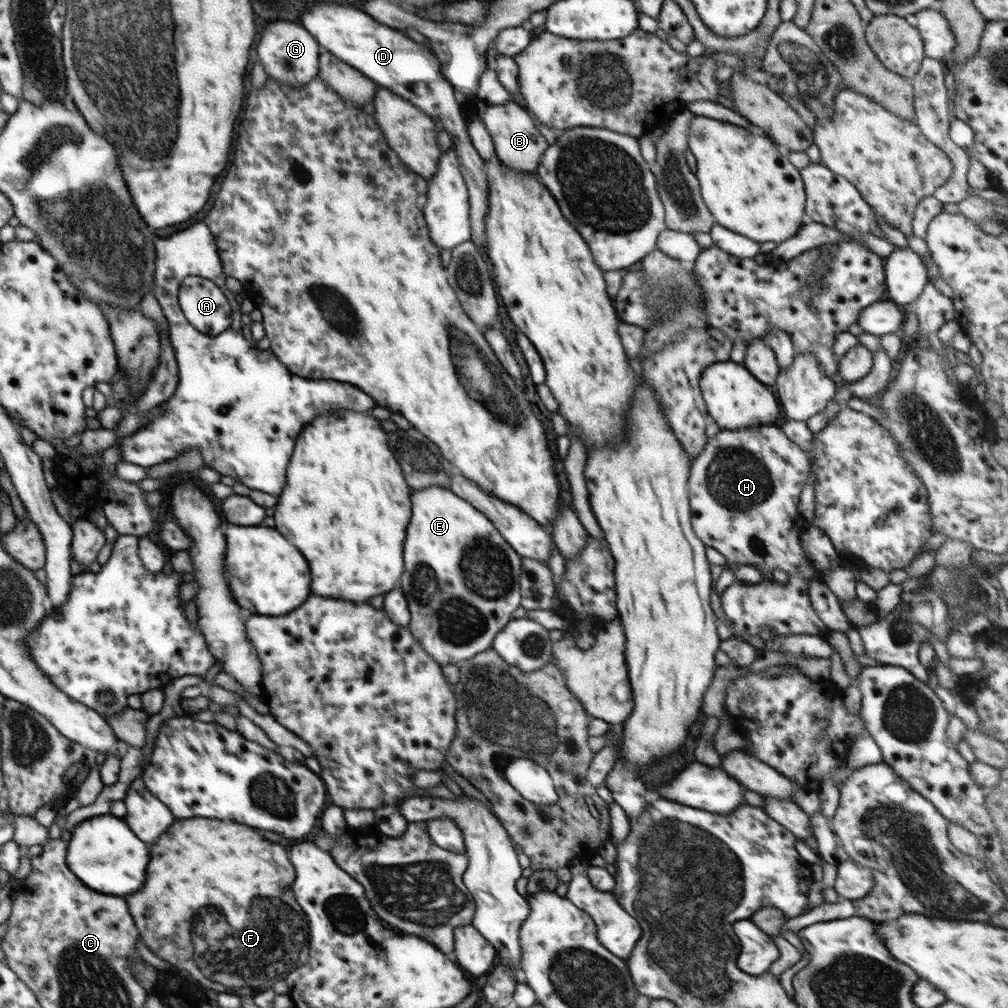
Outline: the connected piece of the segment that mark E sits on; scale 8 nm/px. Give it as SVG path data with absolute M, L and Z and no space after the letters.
M438 486L411 491L411 519L408 525L408 534L406 534L405 538L404 576L400 578L400 588L402 588L410 608L411 621L408 624L408 628L412 632L414 639L442 667L447 664L457 664L460 661L468 660L479 652L490 649L496 634L499 634L506 626L505 624L513 618L512 612L521 606L519 579L523 557L506 542L506 539L492 522L488 520L487 516L484 516L476 507L473 507L463 498L456 496L449 488L438 488Z

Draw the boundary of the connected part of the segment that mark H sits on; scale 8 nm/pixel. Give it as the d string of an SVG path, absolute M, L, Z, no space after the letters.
M777 424L752 426L741 428L740 430L721 430L716 434L716 436L714 436L714 438L709 439L709 441L703 446L703 449L697 454L697 457L691 462L688 494L689 505L691 506L692 511L691 523L696 536L706 546L712 546L712 548L718 550L718 552L726 558L728 565L747 565L755 567L756 569L763 571L766 576L768 576L770 572L779 568L782 571L787 572L789 576L794 575L794 572L798 572L798 575L802 575L804 579L810 579L810 561L807 559L804 547L800 545L798 526L796 526L799 512L799 498L801 490L807 481L810 469L811 463L809 458L806 456L806 453L796 443L793 443L784 434L784 431L777 426Z

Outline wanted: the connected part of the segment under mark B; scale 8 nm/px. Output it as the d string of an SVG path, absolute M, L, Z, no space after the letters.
M512 101L506 104L485 106L482 108L481 118L492 137L495 156L500 164L513 171L520 171L521 174L533 174L537 171L549 145L544 136L540 134L540 130L536 128L530 114L526 112L526 108Z

